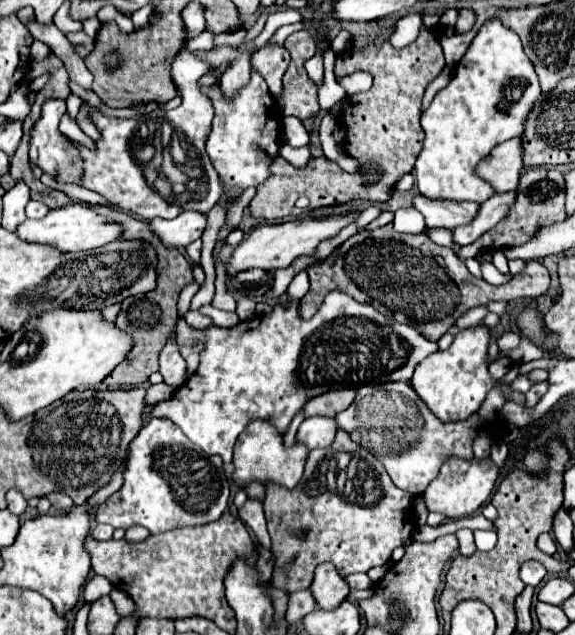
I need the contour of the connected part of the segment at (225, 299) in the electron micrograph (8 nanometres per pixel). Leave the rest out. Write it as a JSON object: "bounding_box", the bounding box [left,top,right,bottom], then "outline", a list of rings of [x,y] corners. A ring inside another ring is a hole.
{"bounding_box":[211,249,235,311],"outline":[[[215,249],[215,263],[217,263],[217,293],[215,293],[211,305],[219,307],[223,311],[235,311],[235,299],[229,295],[227,283],[225,283],[225,263],[221,259],[217,259],[217,249]]]}

